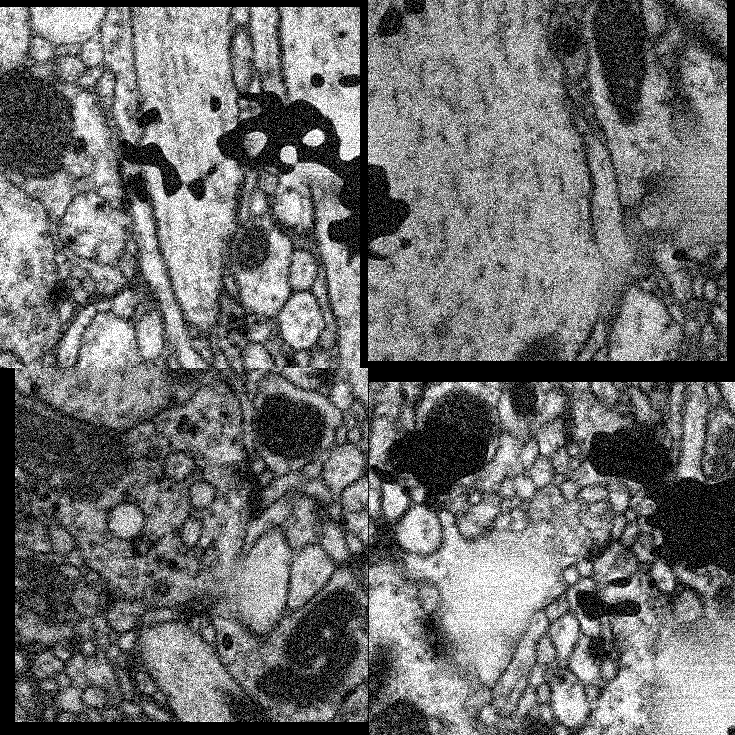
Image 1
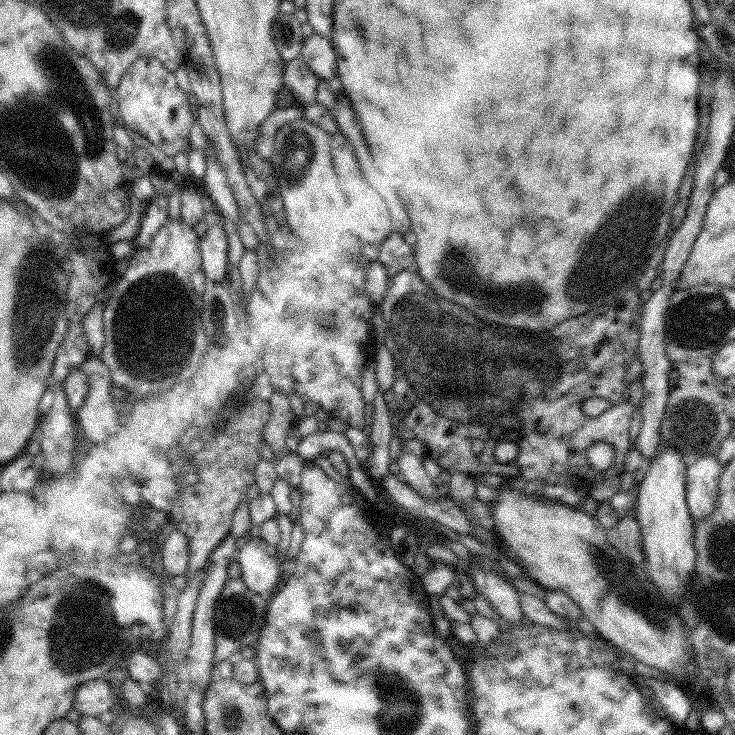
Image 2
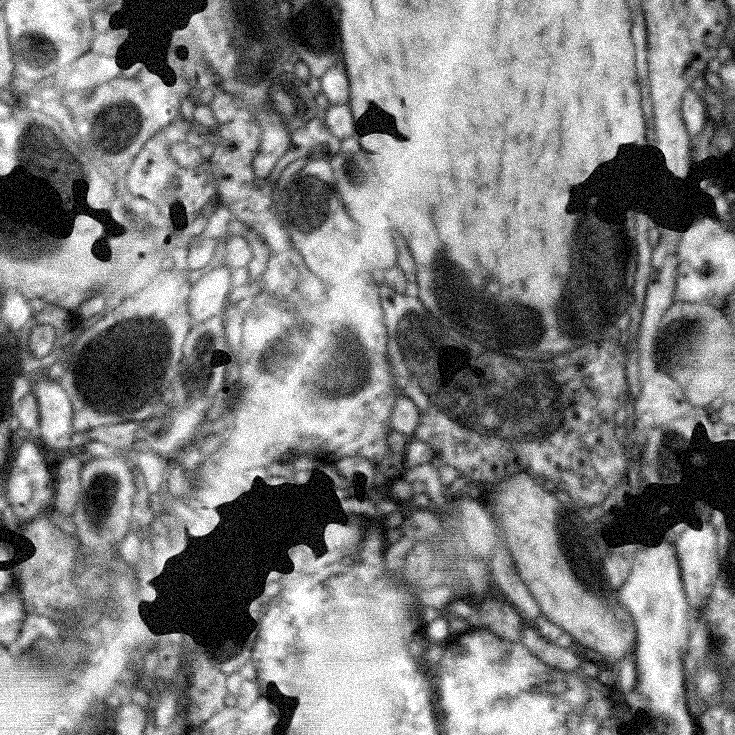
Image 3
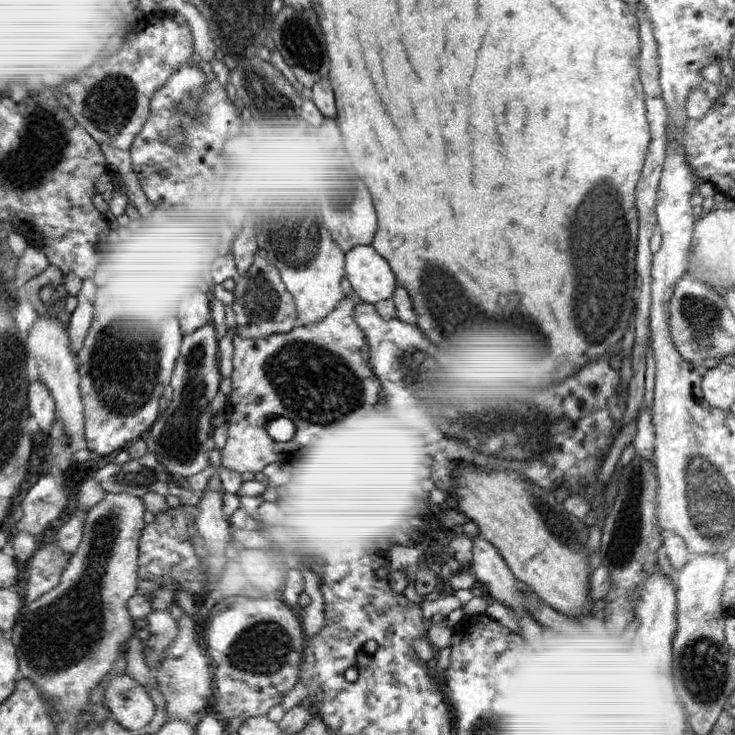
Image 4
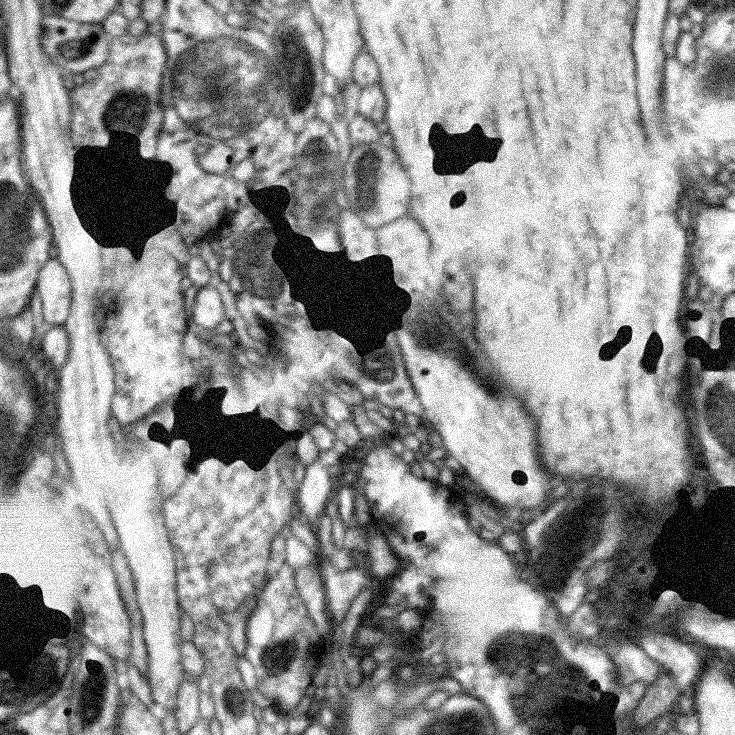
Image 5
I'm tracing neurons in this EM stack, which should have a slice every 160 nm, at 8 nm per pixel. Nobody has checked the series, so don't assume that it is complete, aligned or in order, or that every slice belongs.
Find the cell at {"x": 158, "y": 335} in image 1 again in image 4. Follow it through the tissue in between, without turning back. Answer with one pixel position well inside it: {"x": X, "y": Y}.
{"x": 194, "y": 308}

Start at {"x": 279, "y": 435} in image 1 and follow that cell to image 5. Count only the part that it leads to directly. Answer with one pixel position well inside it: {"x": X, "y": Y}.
{"x": 732, "y": 253}

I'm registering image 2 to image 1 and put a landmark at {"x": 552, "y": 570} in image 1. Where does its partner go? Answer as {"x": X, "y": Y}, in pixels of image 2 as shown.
{"x": 255, "y": 456}

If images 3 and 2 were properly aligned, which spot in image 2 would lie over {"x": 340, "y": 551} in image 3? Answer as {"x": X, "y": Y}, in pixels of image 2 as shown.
{"x": 345, "y": 533}

